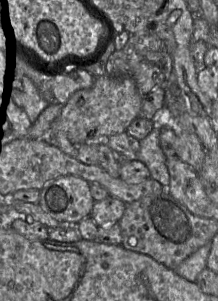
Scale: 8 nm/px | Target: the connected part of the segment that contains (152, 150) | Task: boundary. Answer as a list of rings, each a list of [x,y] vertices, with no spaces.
[[[159,116],[158,119],[155,120],[155,127],[152,131],[140,140],[137,159],[148,167],[153,179],[167,188],[170,182],[170,174],[166,164],[166,155],[160,146],[160,130],[163,120],[164,117]]]

